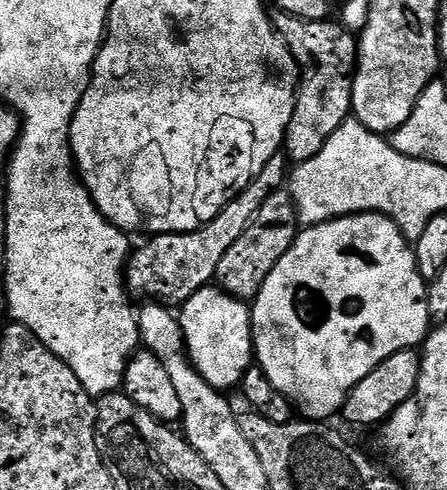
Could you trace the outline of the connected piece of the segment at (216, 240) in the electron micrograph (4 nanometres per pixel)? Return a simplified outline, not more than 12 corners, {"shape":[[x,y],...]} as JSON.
{"shape":[[279,152],[207,226],[131,253],[131,295],[186,302],[218,277],[260,204],[283,189]]}

